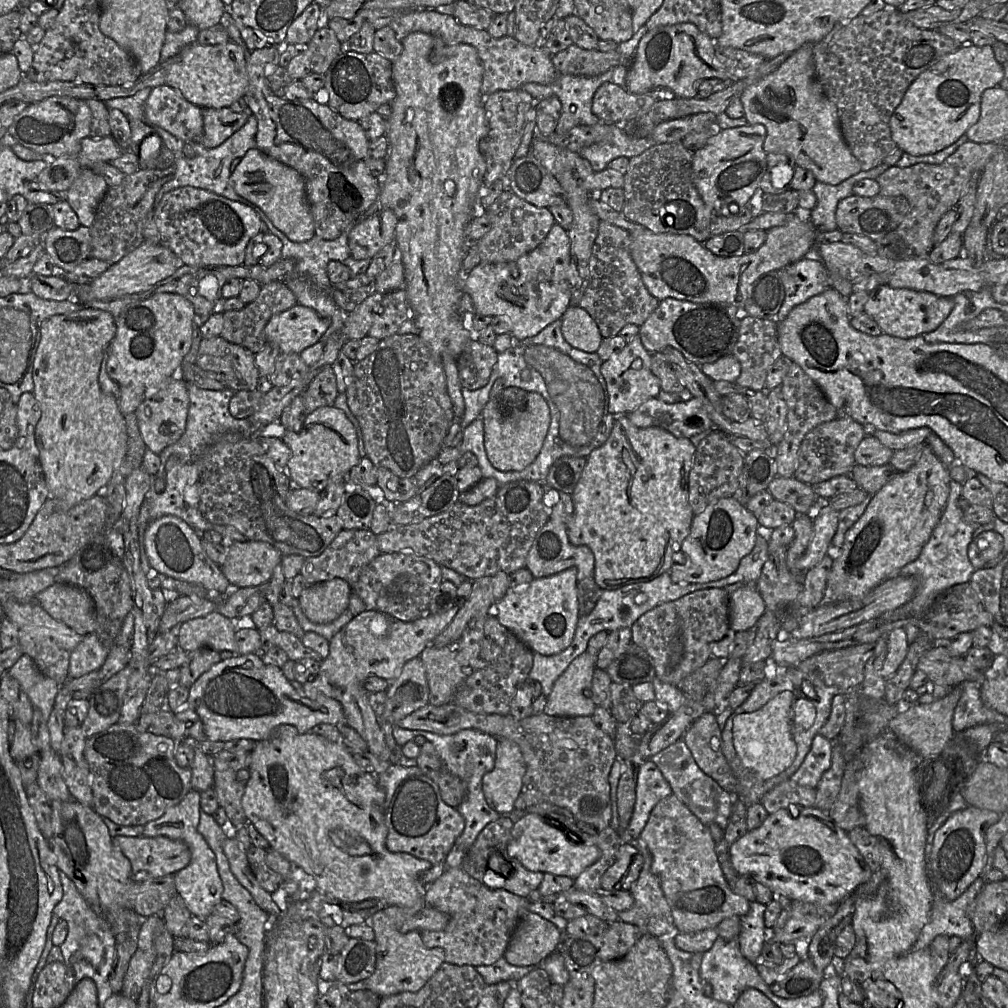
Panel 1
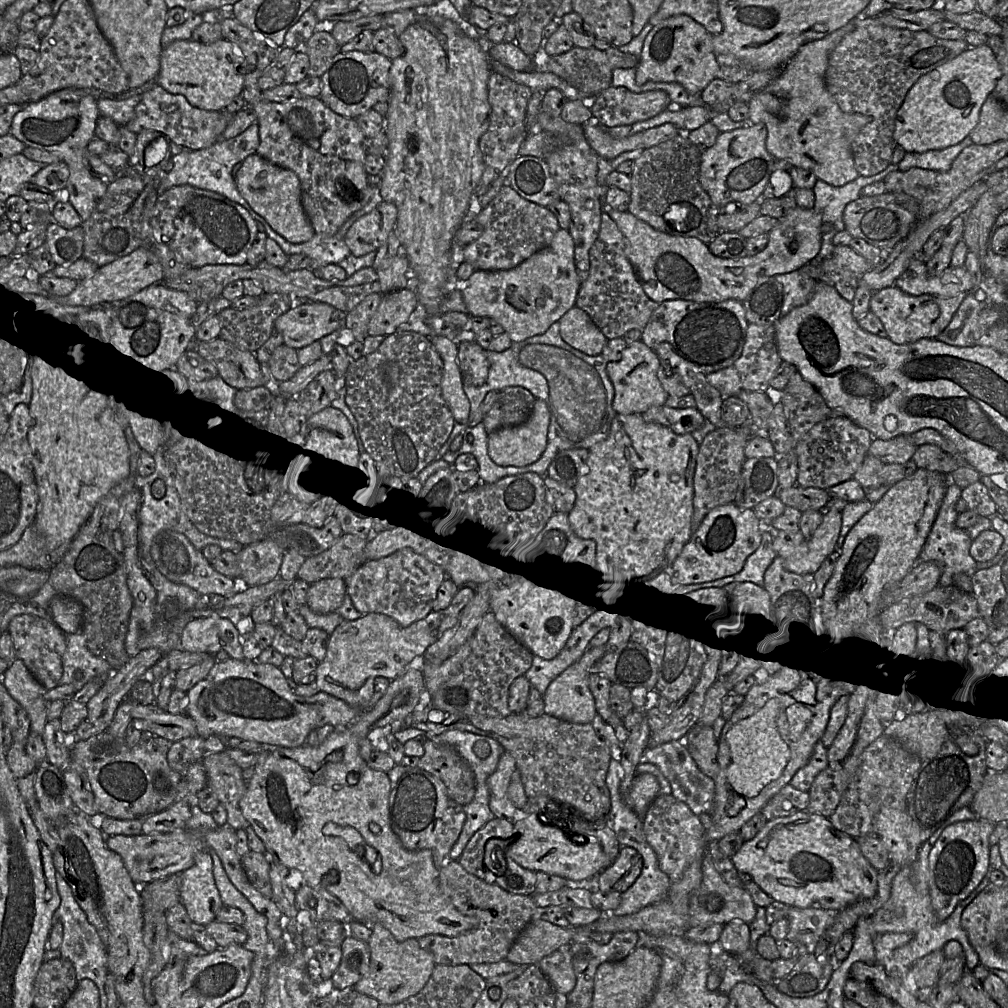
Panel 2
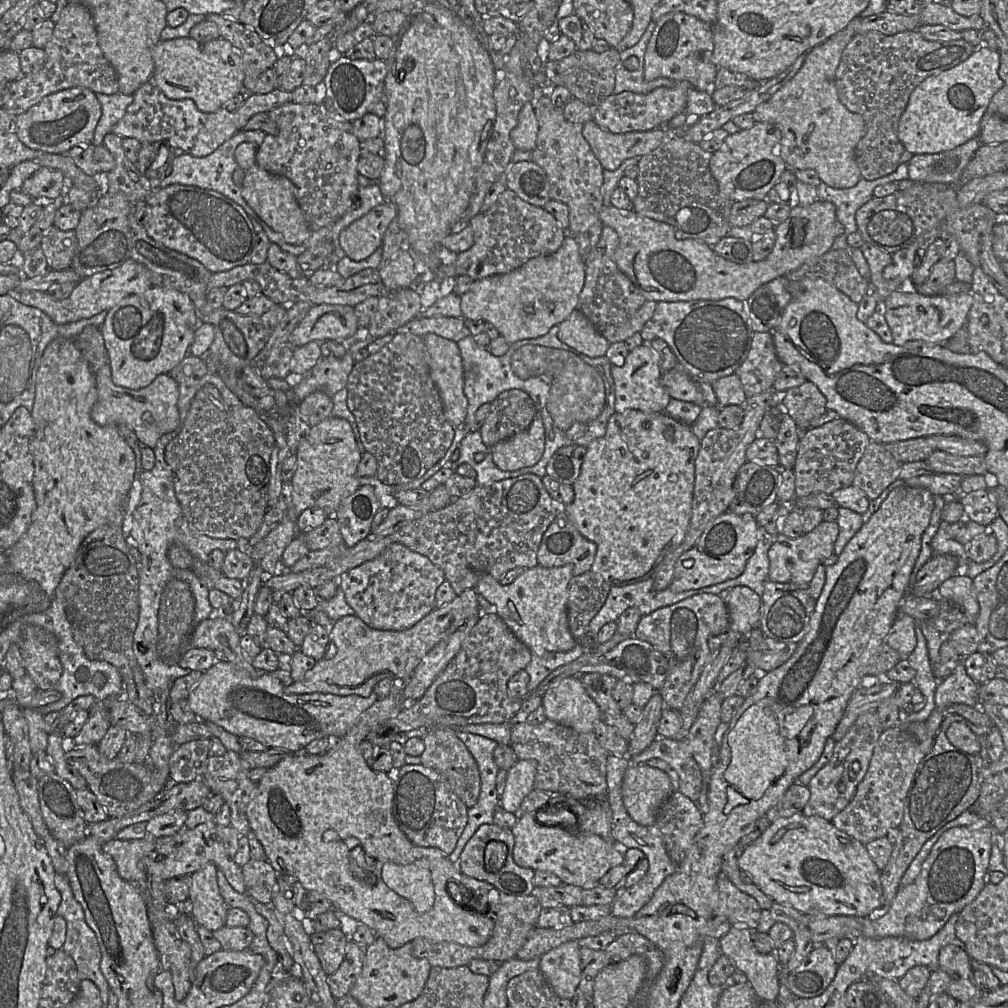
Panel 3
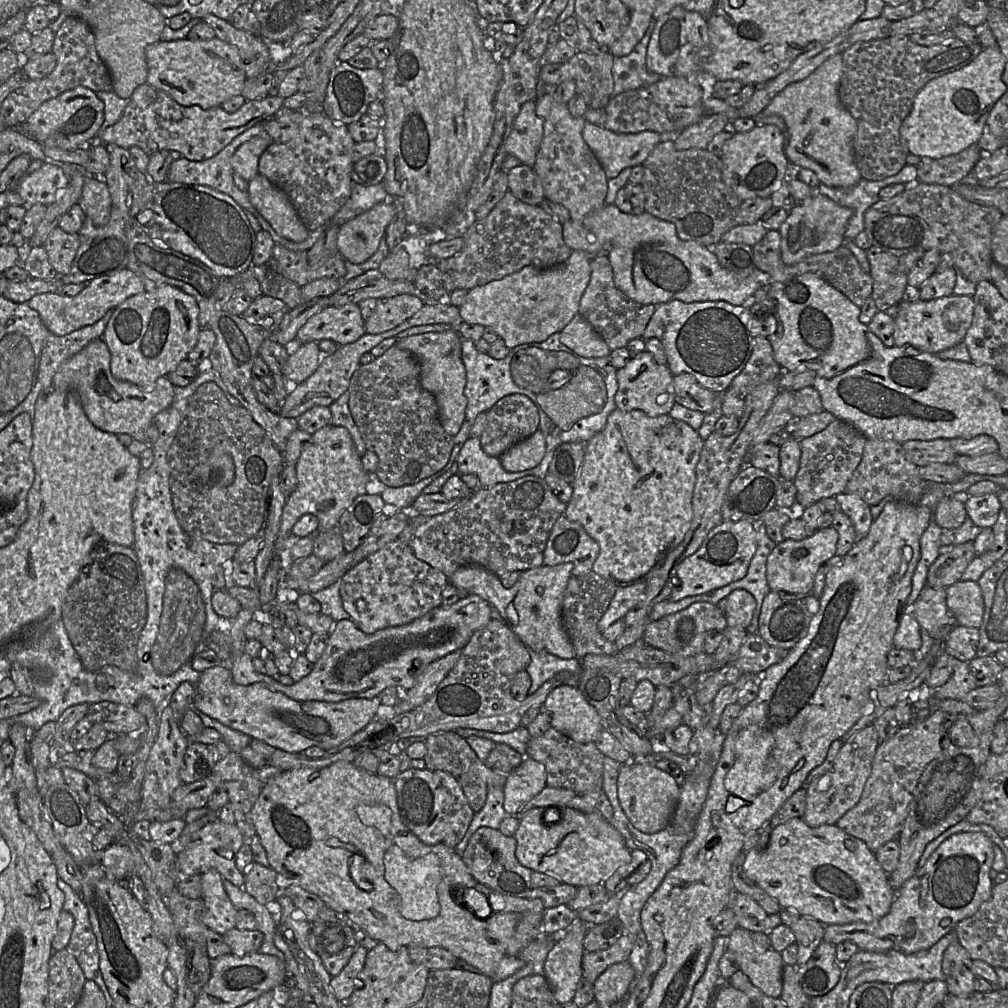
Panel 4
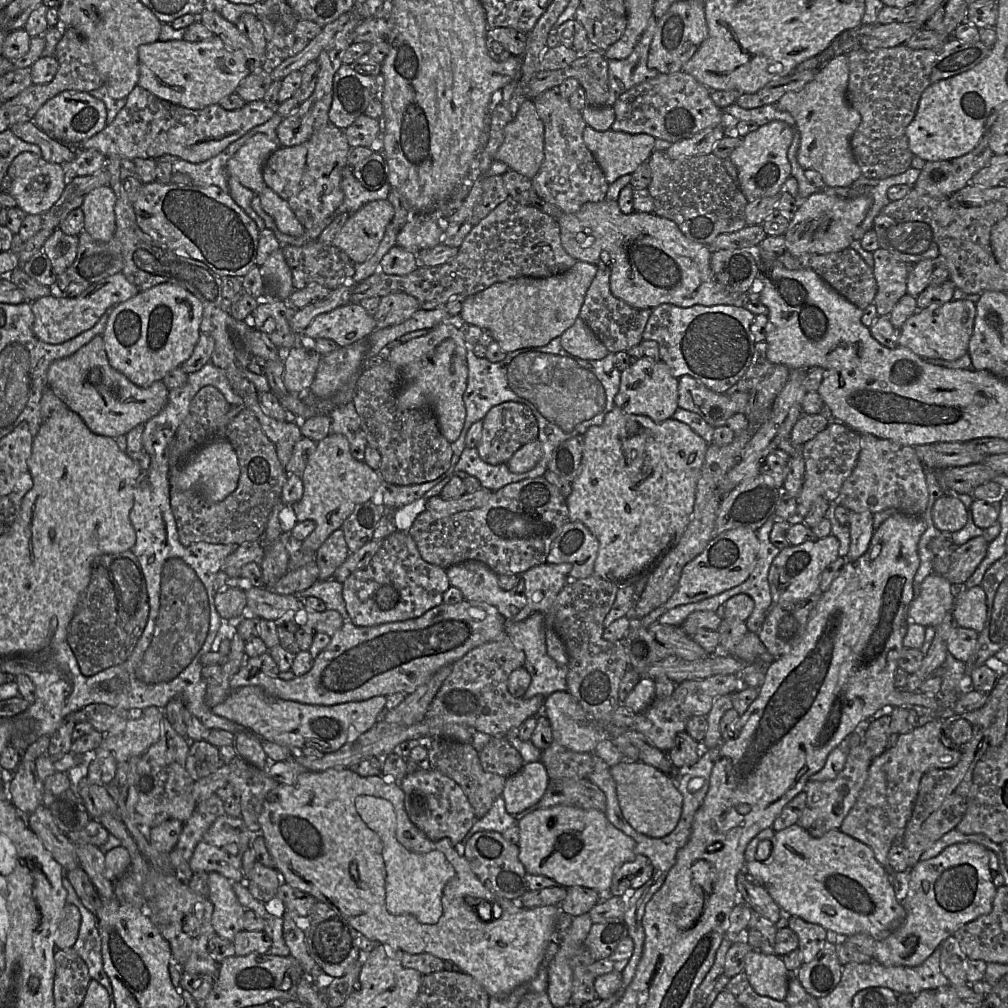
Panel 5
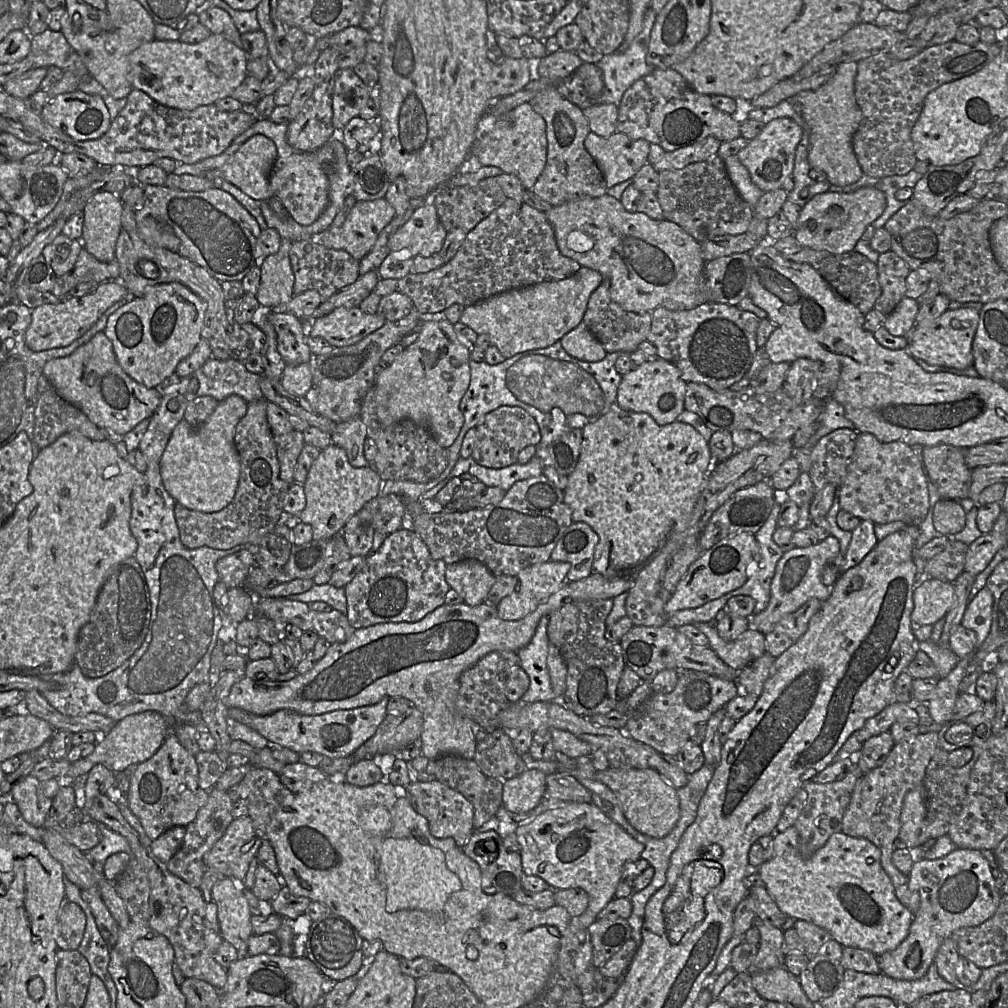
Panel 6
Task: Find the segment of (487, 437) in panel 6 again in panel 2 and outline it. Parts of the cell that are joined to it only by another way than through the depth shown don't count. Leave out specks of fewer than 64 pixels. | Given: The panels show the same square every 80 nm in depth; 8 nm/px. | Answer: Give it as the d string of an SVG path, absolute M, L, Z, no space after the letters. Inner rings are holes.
M509 386L498 391L497 399L482 421L487 434L525 423L532 414L535 399L521 386Z

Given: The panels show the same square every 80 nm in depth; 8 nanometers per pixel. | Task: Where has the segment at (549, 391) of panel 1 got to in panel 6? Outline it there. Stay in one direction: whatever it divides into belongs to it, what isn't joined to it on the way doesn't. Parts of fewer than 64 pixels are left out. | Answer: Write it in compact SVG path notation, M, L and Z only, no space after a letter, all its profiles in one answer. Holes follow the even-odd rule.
M557 341L546 348L518 353L497 365L470 359L470 384L460 402L464 424L457 439L447 448L448 463L445 470L428 483L381 480L378 496L395 494L404 501L418 501L421 495L447 477L460 477L464 473L473 475L487 487L499 487L505 491L517 481L540 476L545 467L543 459L554 440L572 429L582 429L585 425L597 421L616 402L622 375L616 371L615 361L622 353L624 352L607 353L605 358L598 362L581 361L567 354L560 341ZM500 406L521 407L535 419L541 433L541 440L536 445L536 454L527 464L516 463L500 469L479 465L472 457L461 458L460 449L468 430L477 427L483 422L486 414Z

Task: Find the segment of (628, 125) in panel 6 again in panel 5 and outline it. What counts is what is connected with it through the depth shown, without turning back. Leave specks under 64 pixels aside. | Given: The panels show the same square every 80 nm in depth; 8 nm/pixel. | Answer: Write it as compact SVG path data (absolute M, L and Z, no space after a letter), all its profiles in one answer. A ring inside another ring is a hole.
M682 71L659 73L655 78L623 93L612 107L615 111L615 121L611 130L629 134L649 134L670 143L691 138L709 127L722 126L723 119L723 109L712 101L709 88Z

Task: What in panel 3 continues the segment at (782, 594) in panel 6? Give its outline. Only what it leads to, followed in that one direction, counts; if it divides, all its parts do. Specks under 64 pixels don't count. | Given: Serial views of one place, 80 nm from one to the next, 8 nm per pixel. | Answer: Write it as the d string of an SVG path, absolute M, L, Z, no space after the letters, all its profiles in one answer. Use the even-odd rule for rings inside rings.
M822 521L814 530L798 538L779 534L768 551L768 579L775 583L790 583L809 586L817 567L834 554L834 545L839 534L837 521Z

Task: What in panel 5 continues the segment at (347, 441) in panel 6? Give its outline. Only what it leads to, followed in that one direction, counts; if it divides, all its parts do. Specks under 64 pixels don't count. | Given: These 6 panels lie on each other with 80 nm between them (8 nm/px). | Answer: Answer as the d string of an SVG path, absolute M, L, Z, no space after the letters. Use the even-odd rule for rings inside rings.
M353 402L333 409L329 416L331 418L330 433L344 435L349 442L352 456L358 461L364 461L364 453L368 444Z

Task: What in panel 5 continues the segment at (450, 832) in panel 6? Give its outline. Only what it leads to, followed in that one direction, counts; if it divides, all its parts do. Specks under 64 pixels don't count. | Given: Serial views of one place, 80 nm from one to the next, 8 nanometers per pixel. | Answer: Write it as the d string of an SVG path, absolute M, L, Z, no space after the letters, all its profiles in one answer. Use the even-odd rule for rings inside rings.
M417 770L408 773L399 784L410 820L430 840L449 838L454 847L462 842L476 818L467 796L455 781L438 771Z

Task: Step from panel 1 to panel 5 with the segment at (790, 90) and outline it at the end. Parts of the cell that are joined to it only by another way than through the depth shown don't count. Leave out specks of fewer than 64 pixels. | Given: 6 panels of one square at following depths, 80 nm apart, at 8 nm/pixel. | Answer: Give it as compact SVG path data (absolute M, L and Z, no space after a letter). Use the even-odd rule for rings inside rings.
M841 54L820 67L815 78L801 90L785 93L776 103L778 109L793 116L800 131L799 164L804 169L817 171L830 187L847 187L862 176L850 146L861 115L847 100L848 81L848 55Z

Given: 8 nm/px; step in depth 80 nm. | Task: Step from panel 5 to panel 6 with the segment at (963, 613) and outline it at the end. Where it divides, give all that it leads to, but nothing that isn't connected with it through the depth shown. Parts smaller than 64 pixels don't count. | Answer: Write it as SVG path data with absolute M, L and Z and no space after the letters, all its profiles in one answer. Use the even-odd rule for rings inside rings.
M984 587L967 604L961 624L967 629L973 630L977 635L977 647L987 638L992 623L993 595Z

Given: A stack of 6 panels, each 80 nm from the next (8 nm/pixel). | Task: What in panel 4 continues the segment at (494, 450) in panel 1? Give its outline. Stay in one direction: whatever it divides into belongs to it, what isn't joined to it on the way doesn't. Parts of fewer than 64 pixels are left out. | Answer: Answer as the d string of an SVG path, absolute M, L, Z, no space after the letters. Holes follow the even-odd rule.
M537 429L531 436L505 451L499 460L506 471L521 472L536 467L544 457L545 448L545 437Z

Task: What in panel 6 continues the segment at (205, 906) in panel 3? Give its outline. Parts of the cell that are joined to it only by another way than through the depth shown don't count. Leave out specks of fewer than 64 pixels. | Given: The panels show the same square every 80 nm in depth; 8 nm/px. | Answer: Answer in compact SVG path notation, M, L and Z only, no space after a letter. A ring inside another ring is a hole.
M224 877L212 888L212 900L217 905L217 916L221 935L241 953L247 954L248 940L253 933L252 909L240 886L233 879Z

